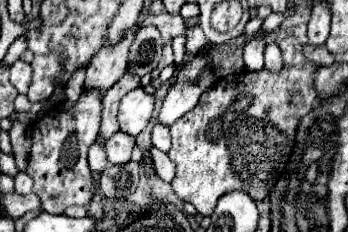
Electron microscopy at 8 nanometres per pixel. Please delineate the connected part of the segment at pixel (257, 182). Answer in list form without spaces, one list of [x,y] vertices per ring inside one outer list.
[[[288,36],[280,40],[284,68],[280,72],[240,72],[216,80],[200,104],[170,126],[170,160],[176,164],[172,190],[184,202],[194,204],[202,216],[210,216],[222,194],[246,190],[254,200],[268,200],[270,188],[284,172],[290,158],[296,126],[316,104],[314,74],[318,64],[304,58],[302,44]]]

